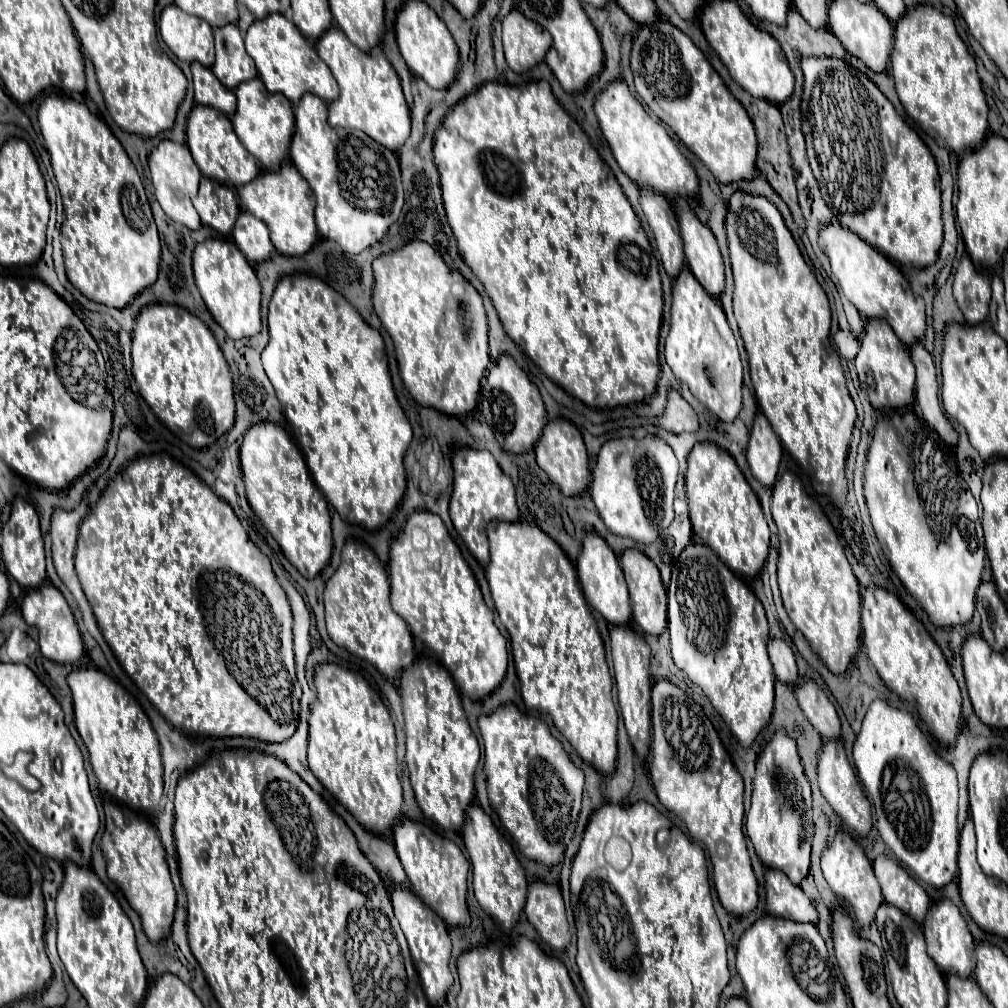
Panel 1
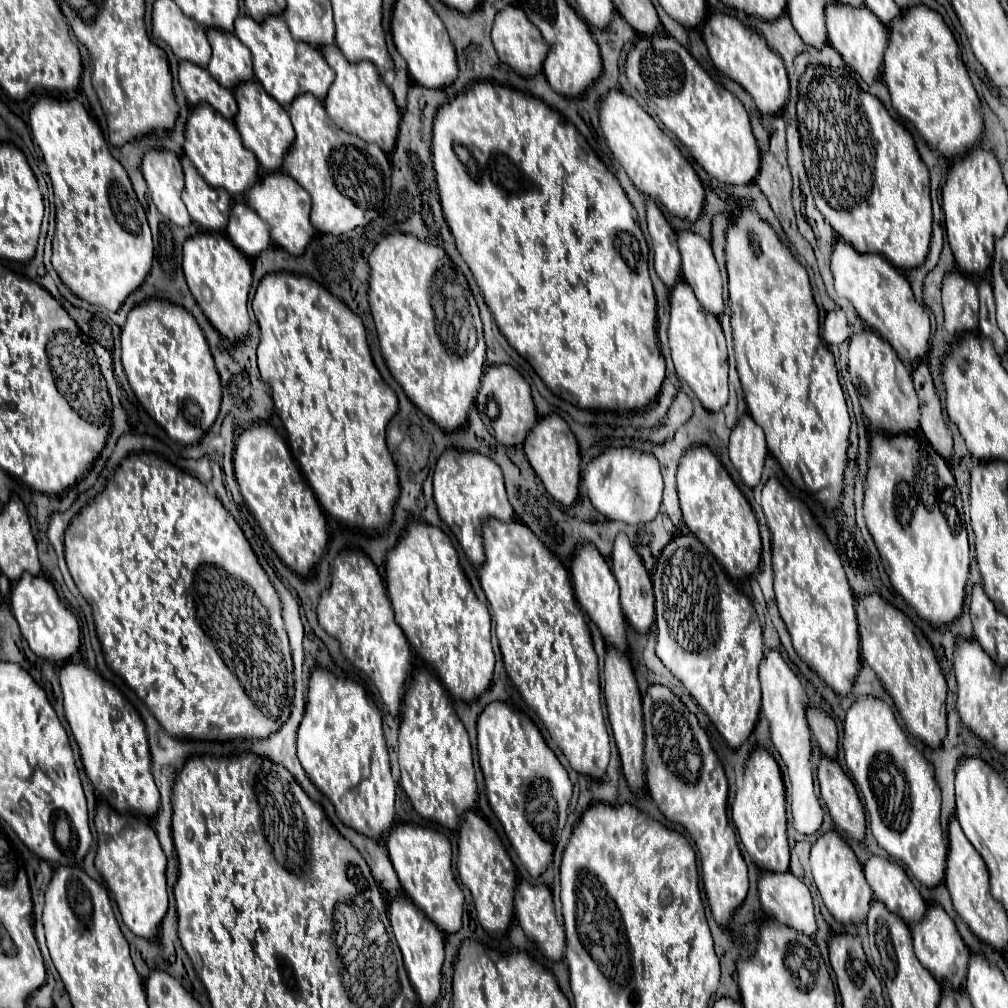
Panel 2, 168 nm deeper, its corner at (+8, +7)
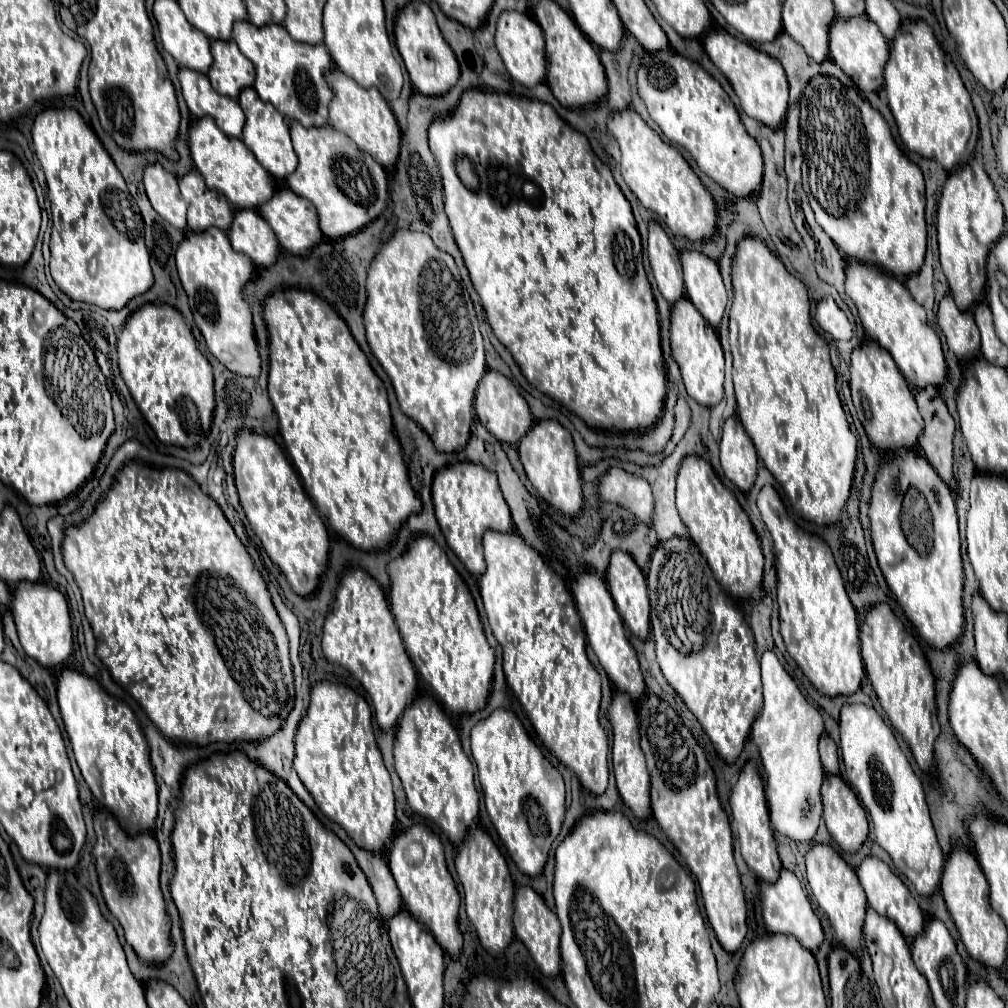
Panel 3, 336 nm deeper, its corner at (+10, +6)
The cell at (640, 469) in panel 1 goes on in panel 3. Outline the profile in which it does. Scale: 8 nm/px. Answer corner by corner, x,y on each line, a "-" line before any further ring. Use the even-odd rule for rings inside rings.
610,467
600,477
598,495
604,503
612,503
634,513
646,525
652,523
652,489
644,477
632,475
620,467

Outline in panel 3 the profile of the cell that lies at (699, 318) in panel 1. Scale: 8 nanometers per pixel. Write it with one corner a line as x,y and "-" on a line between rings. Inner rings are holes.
680,297
672,305
670,319
670,345
672,359
678,363
686,391
692,399
696,399
704,407
714,407
724,397
724,353
720,347
720,339
714,327
700,315
700,311
686,299

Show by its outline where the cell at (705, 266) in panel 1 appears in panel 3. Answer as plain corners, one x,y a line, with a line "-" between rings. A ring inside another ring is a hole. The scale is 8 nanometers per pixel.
682,251
680,263
684,269
688,299
712,327
718,327
728,303
728,295
716,261
698,251

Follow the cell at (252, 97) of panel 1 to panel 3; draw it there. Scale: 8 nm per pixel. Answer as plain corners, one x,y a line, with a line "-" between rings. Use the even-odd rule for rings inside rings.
246,87
240,91
238,103
246,115
246,125
244,125
244,133
242,133
242,141
246,143
246,147
254,153
254,157
258,159
258,163
276,179
284,179
286,175
290,175
290,171
294,171
294,167
298,167
298,157
294,155
294,147
290,143
290,133
288,133
288,125
284,121
284,117
270,105
260,101
258,93
254,91
254,87

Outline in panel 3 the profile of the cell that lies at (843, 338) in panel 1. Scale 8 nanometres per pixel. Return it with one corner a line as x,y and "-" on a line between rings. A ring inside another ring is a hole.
824,297
818,303
814,319
820,325
820,329
826,331
834,341
850,339
852,337
850,321
848,321
848,317
844,315
844,311
836,305
836,301
832,297

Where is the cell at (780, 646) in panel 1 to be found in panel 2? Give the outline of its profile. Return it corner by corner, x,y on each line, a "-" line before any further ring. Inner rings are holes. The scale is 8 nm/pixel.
770,650
760,664
760,684
762,684
762,714
770,724
770,740
772,746
778,750
786,766
786,774
790,778
788,804
792,814
792,826
800,834
814,834
822,824
824,812
816,796
812,778
812,734
806,722
808,696
798,676
790,670
790,666
782,660
782,656
776,650

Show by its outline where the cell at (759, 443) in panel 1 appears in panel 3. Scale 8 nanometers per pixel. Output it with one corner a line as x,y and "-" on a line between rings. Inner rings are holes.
730,417
724,423
722,443
720,443
720,463
726,477
740,491
744,493
750,491
756,479
758,453
738,417

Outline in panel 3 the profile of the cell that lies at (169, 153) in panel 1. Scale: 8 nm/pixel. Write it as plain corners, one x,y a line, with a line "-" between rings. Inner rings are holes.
160,163
144,167
146,195
160,217
178,229
186,229
186,203
180,197
178,177
168,173

